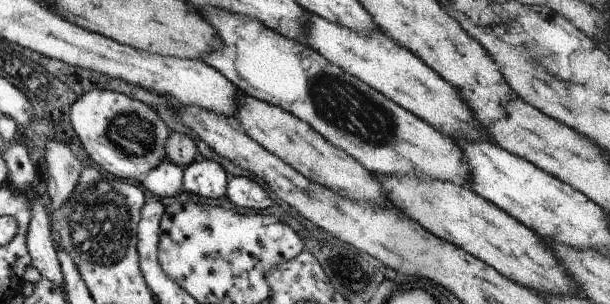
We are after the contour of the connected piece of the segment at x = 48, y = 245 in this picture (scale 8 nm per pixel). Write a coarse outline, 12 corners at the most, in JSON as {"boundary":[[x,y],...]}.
{"boundary":[[35,197],[28,252],[43,278],[62,286],[47,200]]}

